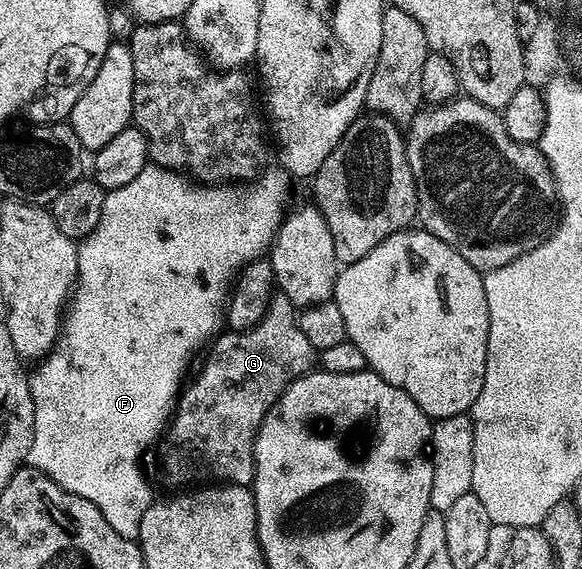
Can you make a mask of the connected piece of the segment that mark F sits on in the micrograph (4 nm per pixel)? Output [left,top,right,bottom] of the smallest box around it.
[29,165,292,540]

